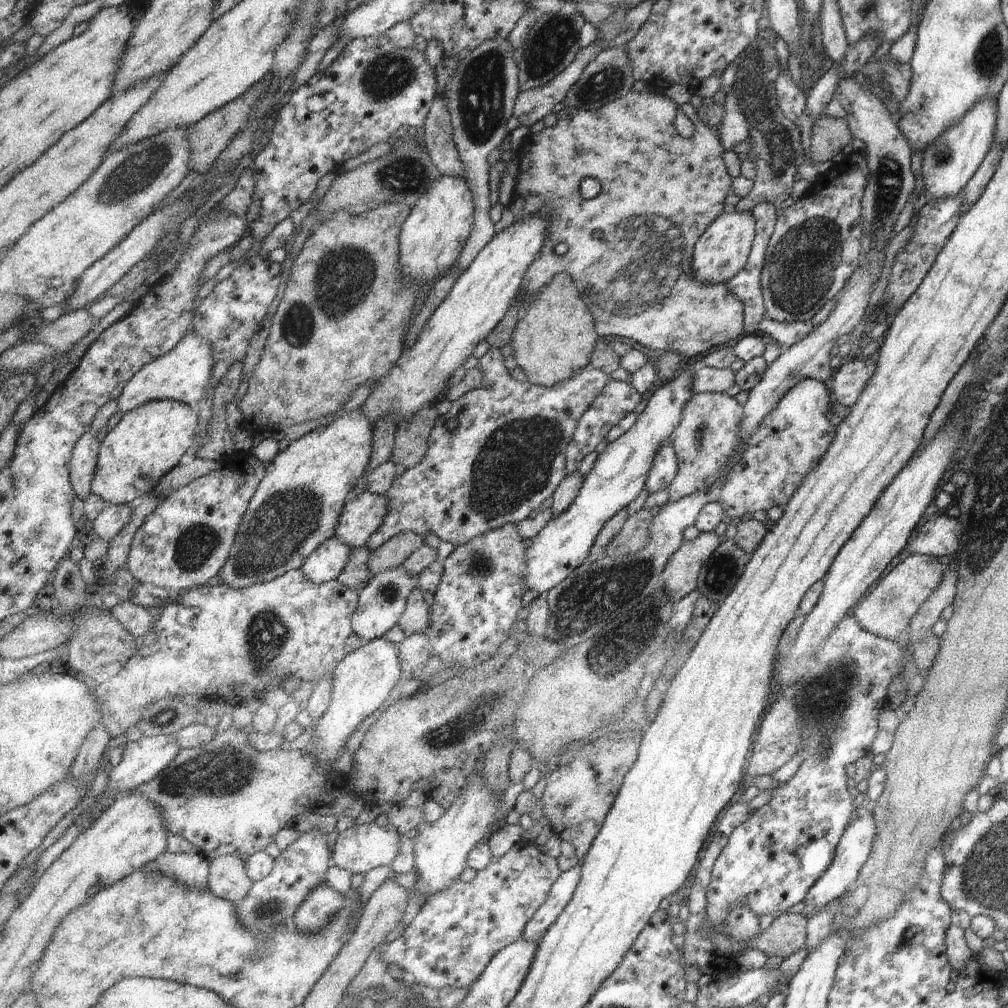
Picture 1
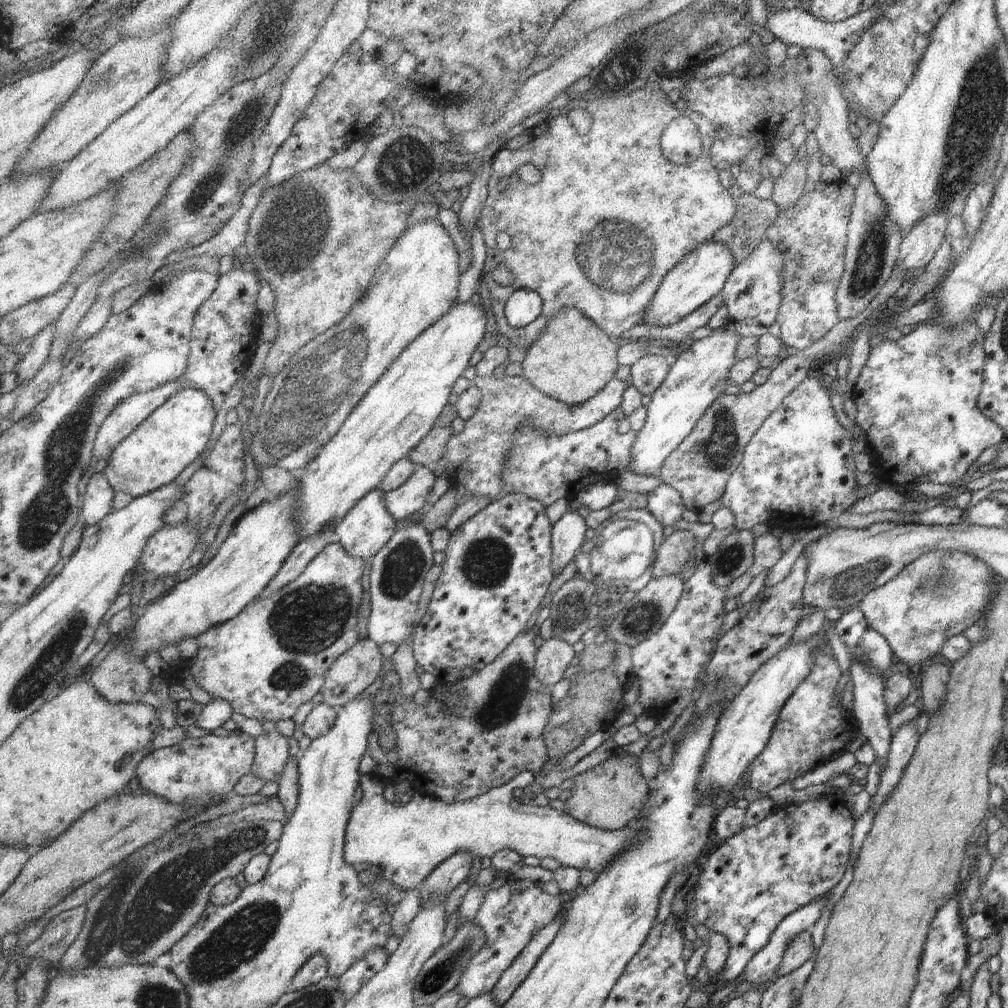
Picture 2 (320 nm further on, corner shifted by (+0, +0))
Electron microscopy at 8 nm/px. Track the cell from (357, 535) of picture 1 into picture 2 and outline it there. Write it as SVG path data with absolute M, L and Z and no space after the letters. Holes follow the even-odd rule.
M421 467L397 490L385 495L387 508L397 520L403 520L417 510L426 510L429 494L435 486L435 472L432 467Z

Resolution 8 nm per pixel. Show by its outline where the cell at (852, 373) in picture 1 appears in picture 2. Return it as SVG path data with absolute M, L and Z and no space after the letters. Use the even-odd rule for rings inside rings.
M963 321L962 323L953 325L952 327L944 327L943 325L924 325L917 324L913 330L906 335L895 335L890 339L885 339L881 344L873 347L869 351L867 360L861 372L855 380L852 387L850 398L855 403L855 414L853 422L859 426L861 432L866 438L866 454L870 457L870 471L877 477L877 480L891 486L907 486L910 484L941 484L941 486L949 486L957 480L961 480L961 476L965 474L967 467L977 459L982 450L985 450L992 444L999 443L1005 439L1001 429L991 422L983 413L976 407L976 400L980 393L981 372L984 359L983 347L980 346L983 342L982 332L977 328L974 321Z

